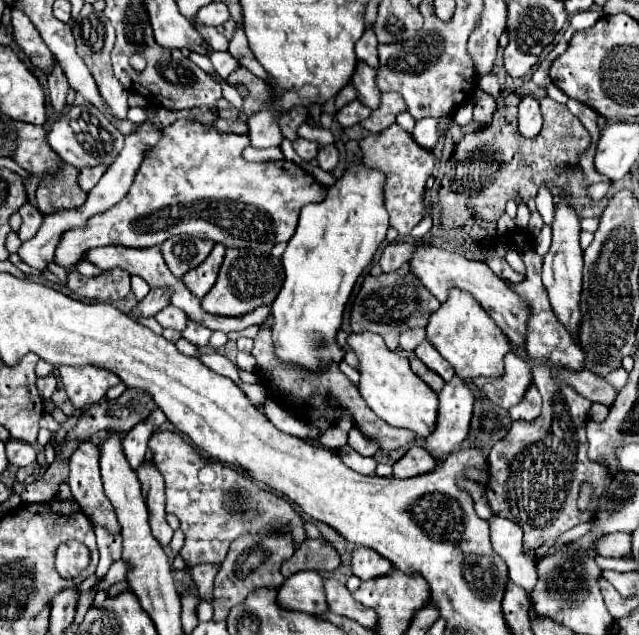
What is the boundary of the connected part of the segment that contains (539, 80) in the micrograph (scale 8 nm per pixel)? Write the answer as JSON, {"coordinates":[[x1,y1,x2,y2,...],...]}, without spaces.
{"coordinates":[[546,58,546,60,542,60,540,62,540,66,536,68,536,72,532,74,532,82,538,86,538,88,548,88,550,86,550,76,548,76,548,70,550,70,550,64,552,64,552,60,550,58]]}

